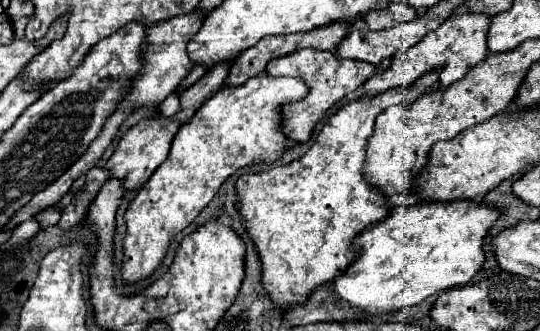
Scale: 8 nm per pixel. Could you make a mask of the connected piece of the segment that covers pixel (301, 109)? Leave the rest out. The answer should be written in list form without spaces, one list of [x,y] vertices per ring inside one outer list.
[[[302,49],[302,51],[296,51],[292,55],[272,59],[268,63],[268,67],[266,67],[266,73],[272,75],[272,77],[300,77],[308,85],[308,95],[304,99],[300,99],[296,103],[288,103],[288,107],[284,107],[284,123],[280,123],[280,129],[284,131],[284,135],[290,141],[306,143],[310,139],[316,123],[322,121],[326,111],[334,103],[344,99],[348,93],[352,93],[358,87],[362,87],[362,83],[366,79],[370,79],[372,75],[378,73],[378,67],[372,65],[372,63],[366,63],[366,61],[340,59],[334,53],[330,53],[330,51]]]

